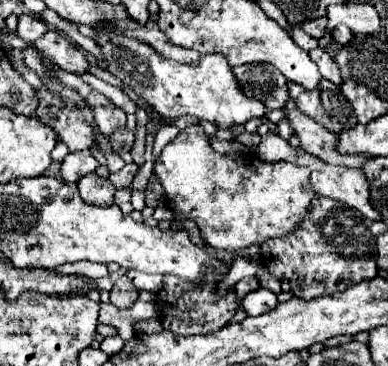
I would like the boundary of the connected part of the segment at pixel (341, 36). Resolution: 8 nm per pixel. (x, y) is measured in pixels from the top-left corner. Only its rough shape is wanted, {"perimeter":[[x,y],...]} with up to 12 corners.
{"perimeter":[[346,26],[332,30],[334,42],[346,46],[354,38]]}

